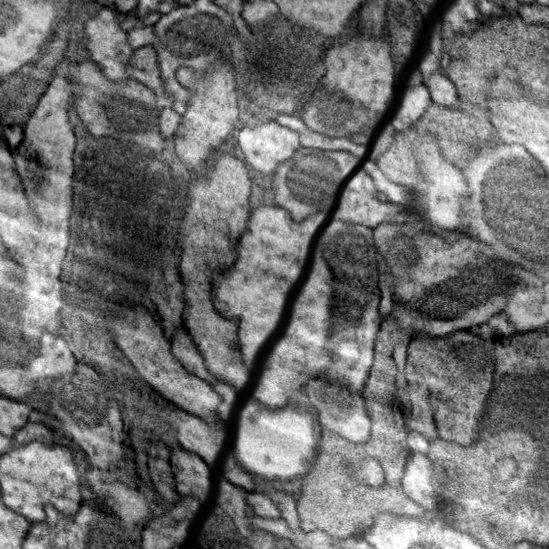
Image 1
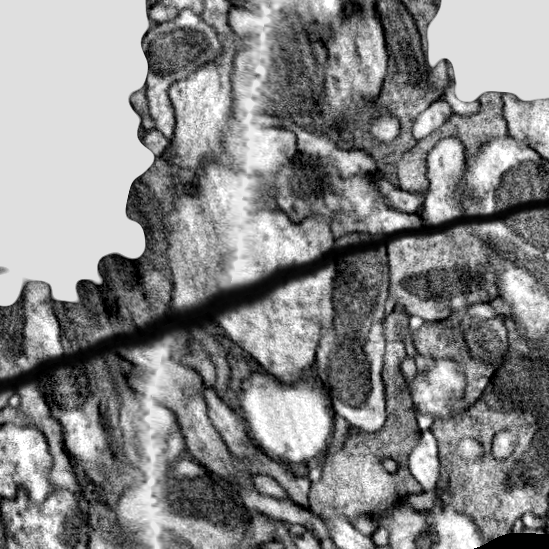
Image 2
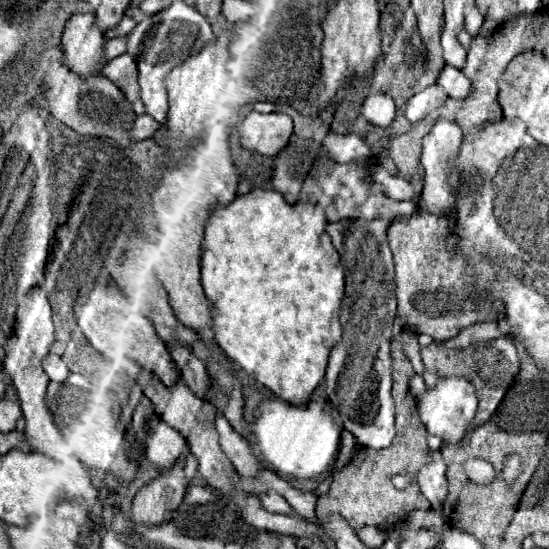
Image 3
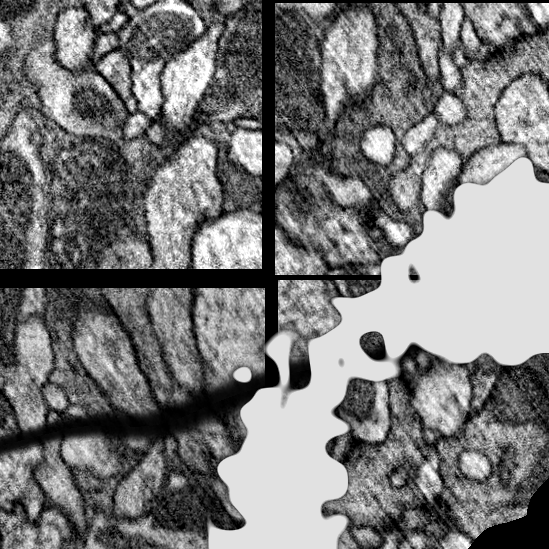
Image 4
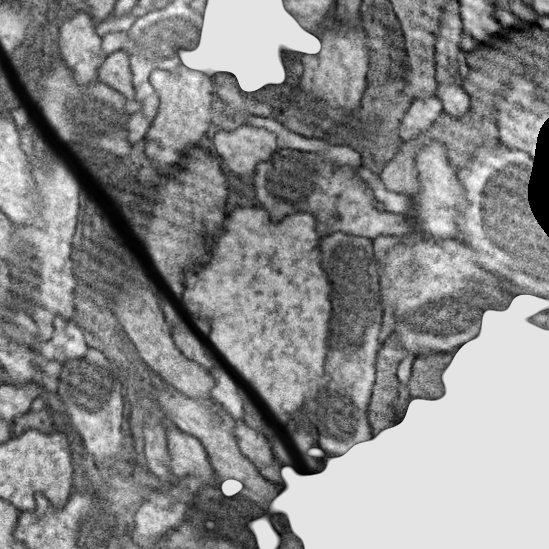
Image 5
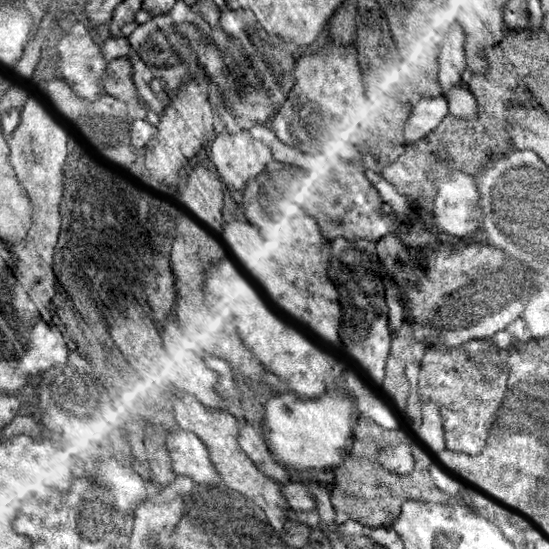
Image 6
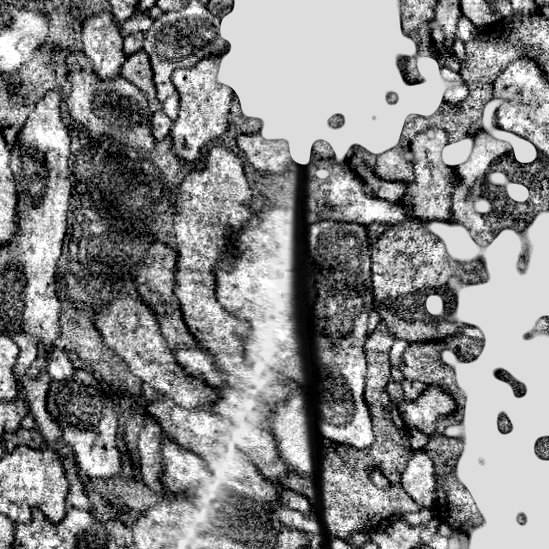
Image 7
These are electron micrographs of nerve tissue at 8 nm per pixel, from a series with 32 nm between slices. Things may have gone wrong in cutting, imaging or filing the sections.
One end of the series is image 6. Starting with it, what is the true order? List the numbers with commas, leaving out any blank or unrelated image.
6, 1, 5, 7, 2, 3, 4

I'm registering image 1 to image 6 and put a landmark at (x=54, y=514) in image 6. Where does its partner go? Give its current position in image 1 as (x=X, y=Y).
(x=63, y=534)

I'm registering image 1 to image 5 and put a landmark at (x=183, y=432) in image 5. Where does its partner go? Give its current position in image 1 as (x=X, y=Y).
(x=186, y=449)

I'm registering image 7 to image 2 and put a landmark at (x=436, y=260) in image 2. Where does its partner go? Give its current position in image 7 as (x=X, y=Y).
(x=425, y=280)

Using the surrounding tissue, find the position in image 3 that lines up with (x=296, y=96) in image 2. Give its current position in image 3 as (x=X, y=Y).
(x=292, y=80)

